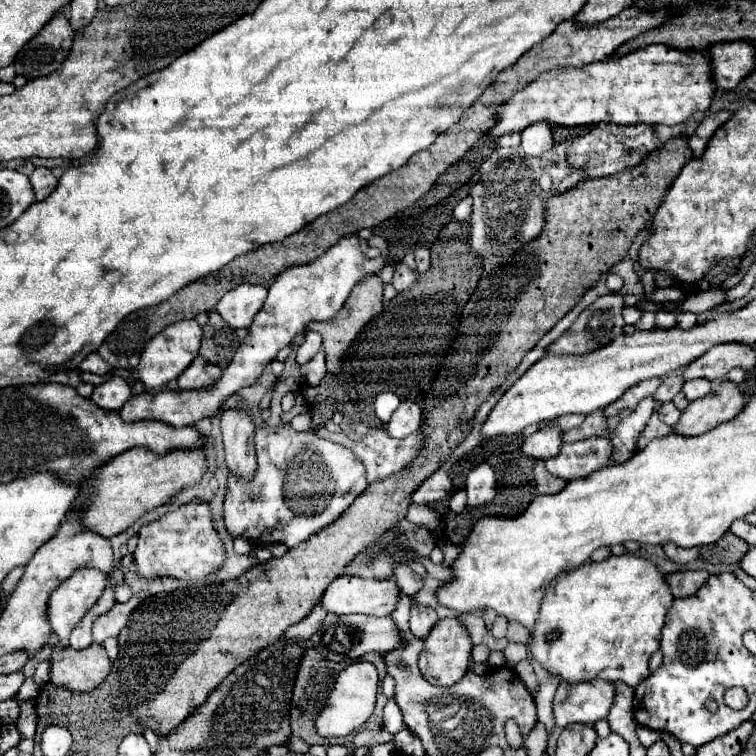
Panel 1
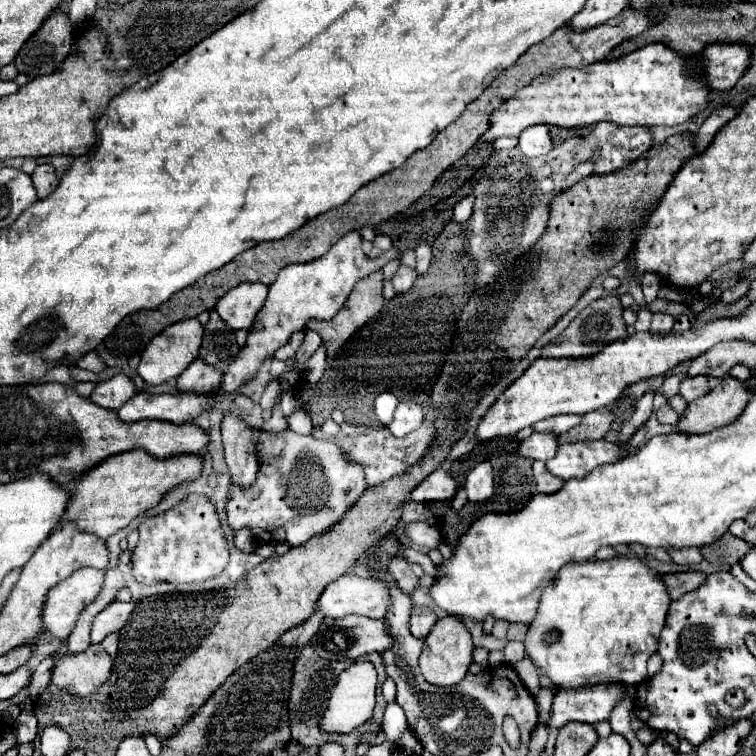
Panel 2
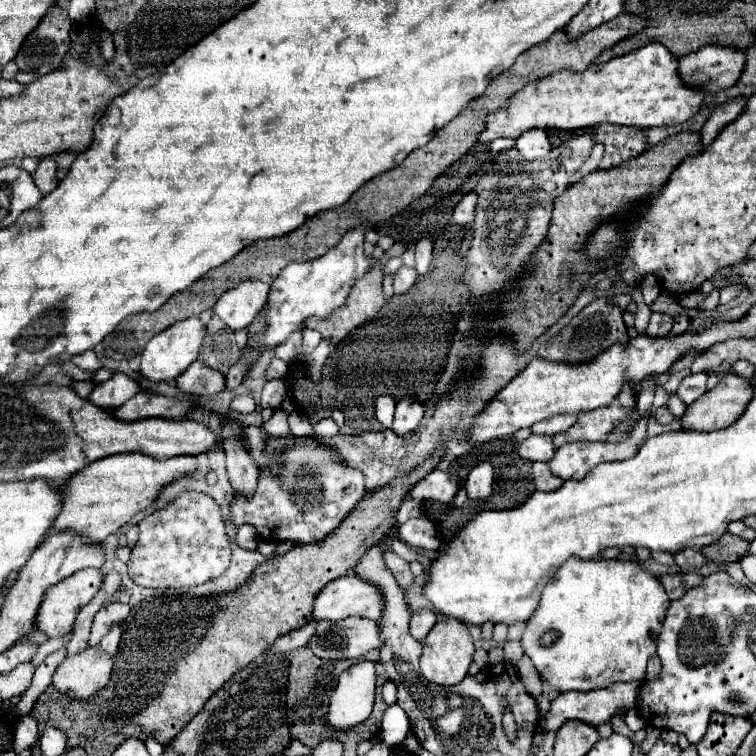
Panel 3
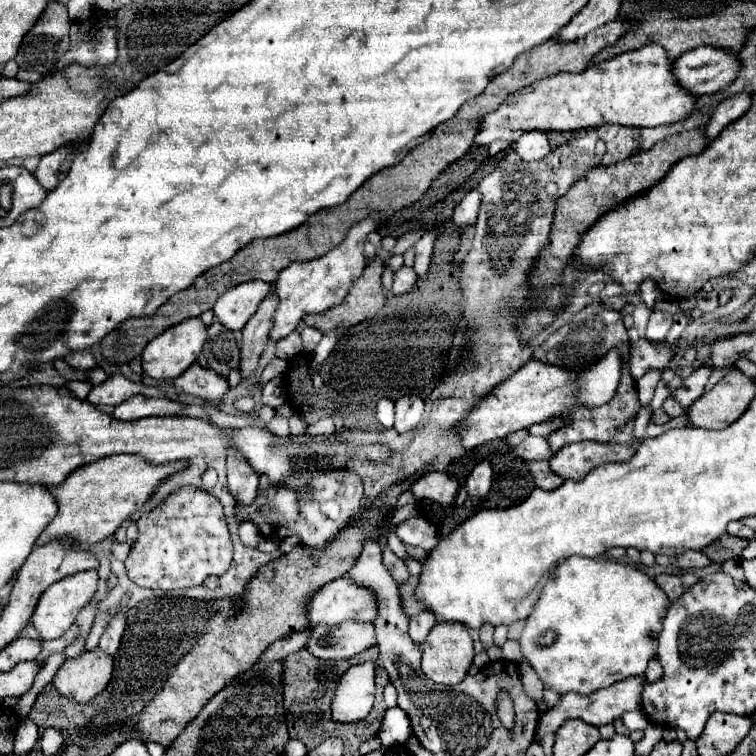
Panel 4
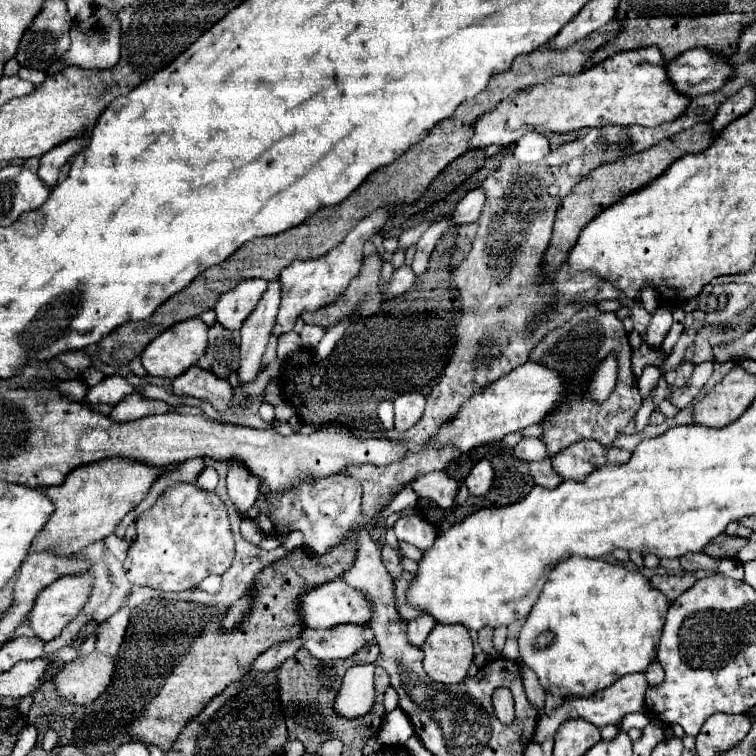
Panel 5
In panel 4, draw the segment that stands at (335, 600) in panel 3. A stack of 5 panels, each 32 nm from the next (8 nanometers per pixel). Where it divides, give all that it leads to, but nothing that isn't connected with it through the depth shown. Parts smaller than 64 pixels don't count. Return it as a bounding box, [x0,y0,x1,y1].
[308,578,376,628]

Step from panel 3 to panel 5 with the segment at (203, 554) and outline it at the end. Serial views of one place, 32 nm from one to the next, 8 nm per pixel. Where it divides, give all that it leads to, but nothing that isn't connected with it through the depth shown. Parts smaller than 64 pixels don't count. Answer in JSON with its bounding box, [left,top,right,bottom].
[124,482,234,592]

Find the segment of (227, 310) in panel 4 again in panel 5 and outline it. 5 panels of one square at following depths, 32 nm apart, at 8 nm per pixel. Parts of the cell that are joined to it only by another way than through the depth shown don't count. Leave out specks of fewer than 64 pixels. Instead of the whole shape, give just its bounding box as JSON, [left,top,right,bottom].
[214,280,266,330]

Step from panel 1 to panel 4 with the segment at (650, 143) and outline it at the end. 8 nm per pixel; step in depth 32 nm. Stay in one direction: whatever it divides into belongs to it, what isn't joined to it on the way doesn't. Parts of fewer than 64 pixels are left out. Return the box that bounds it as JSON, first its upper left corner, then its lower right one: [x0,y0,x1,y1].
[598,126,638,164]

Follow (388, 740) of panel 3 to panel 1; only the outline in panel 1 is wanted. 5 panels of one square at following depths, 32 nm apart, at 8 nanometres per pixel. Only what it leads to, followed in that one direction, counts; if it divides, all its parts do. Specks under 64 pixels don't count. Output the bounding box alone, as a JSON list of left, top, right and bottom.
[384,698,406,736]

